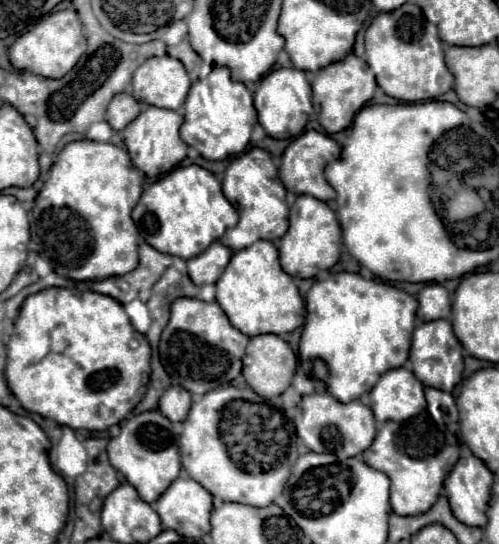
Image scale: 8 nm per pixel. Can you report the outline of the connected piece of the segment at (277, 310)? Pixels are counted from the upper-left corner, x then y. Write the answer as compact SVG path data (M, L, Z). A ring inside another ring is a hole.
M258 241L250 247L236 251L216 281L216 301L228 315L230 323L248 337L264 333L290 333L304 323L304 301L294 285L292 277L286 275L278 263L278 249L270 241Z

